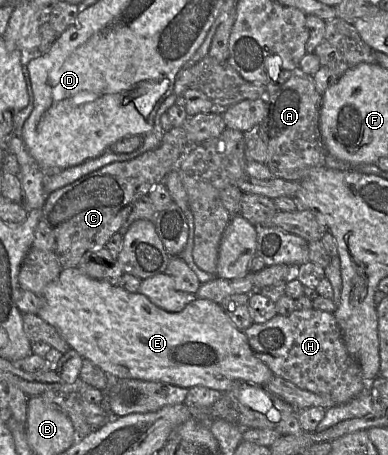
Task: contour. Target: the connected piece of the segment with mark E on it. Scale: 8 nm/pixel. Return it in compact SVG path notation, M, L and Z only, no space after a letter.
M78 268L62 269L41 295L44 305L37 315L55 327L71 349L93 361L112 378L167 383L186 389L204 386L231 396L241 388L240 384L265 387L274 375L255 357L244 331L239 330L213 301L196 299L181 312L171 313L153 304L140 292L128 292L118 285L90 278Z

